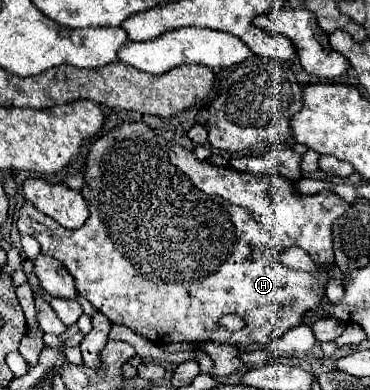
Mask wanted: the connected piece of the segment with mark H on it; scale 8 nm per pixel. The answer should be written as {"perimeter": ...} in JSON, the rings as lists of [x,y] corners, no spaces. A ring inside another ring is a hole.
{"perimeter":[[[125,122],[113,130],[109,130],[107,134],[103,134],[101,138],[97,138],[91,146],[89,158],[87,158],[87,168],[85,168],[85,188],[81,190],[83,198],[89,204],[89,218],[87,222],[77,228],[77,230],[67,230],[63,226],[57,226],[53,222],[53,218],[47,218],[45,214],[41,214],[39,210],[35,210],[29,202],[23,204],[19,220],[17,220],[17,228],[21,234],[29,234],[33,236],[39,244],[41,244],[41,254],[45,256],[53,256],[55,260],[59,260],[69,274],[75,278],[77,284],[77,292],[87,298],[99,312],[103,312],[113,324],[123,324],[131,330],[135,330],[137,334],[149,338],[153,344],[157,346],[165,346],[171,342],[195,342],[195,344],[203,344],[203,342],[219,342],[219,344],[231,344],[237,346],[239,352],[251,352],[251,344],[261,344],[267,346],[271,342],[277,342],[289,328],[293,326],[301,326],[303,324],[303,316],[309,310],[317,310],[323,304],[323,296],[325,296],[325,286],[327,286],[327,278],[325,274],[329,272],[333,260],[333,246],[331,246],[331,226],[335,224],[335,220],[345,214],[351,204],[345,202],[341,196],[323,190],[319,194],[313,196],[305,196],[299,194],[295,190],[295,182],[291,182],[289,178],[279,178],[279,176],[251,176],[245,172],[237,172],[231,168],[217,168],[209,162],[199,162],[191,150],[177,146],[173,142],[167,142],[165,138],[157,136],[147,124],[143,122]],[[289,246],[301,246],[305,252],[311,254],[311,258],[315,260],[317,266],[317,274],[309,274],[309,272],[293,272],[289,268],[285,268],[279,260],[277,254],[287,250]],[[225,314],[235,314],[239,318],[243,318],[245,326],[239,332],[229,332],[227,328],[223,328],[219,324],[219,320]]]}

